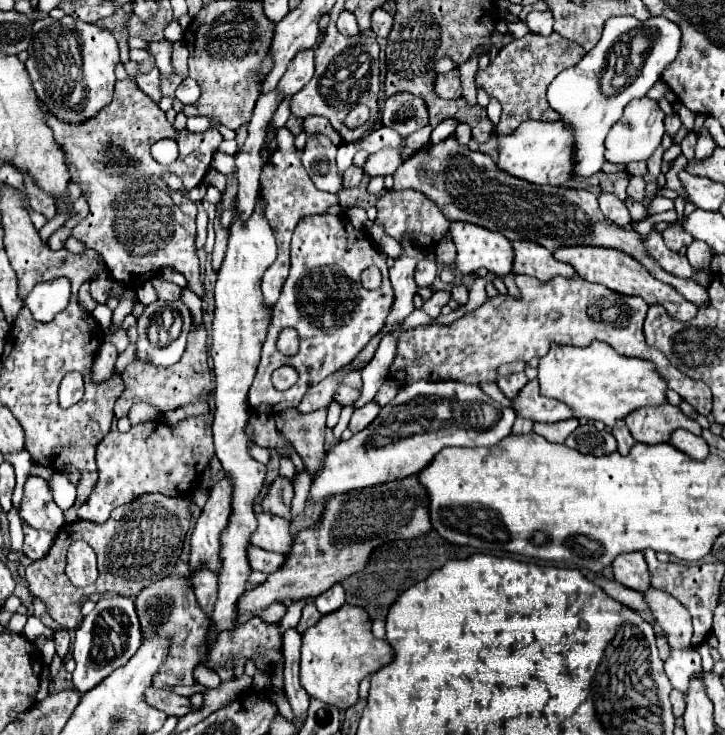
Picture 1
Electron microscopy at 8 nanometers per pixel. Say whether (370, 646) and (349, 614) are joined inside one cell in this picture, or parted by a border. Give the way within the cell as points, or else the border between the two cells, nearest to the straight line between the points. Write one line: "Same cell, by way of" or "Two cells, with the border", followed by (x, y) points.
Same cell, by way of (357, 631)

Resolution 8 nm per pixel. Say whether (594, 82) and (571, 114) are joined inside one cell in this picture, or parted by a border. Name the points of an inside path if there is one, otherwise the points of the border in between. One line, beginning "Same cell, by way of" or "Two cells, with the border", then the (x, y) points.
Same cell, by way of (581, 98)

